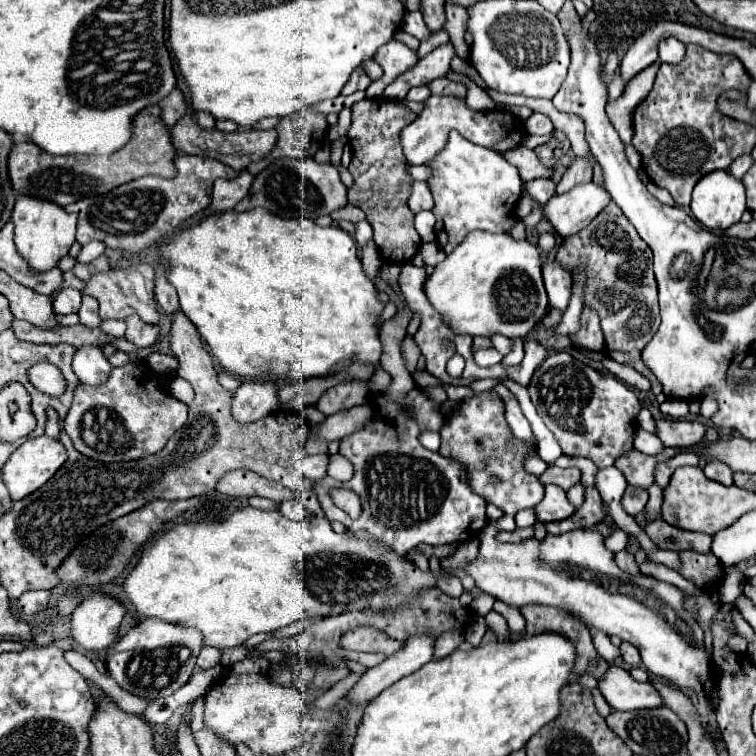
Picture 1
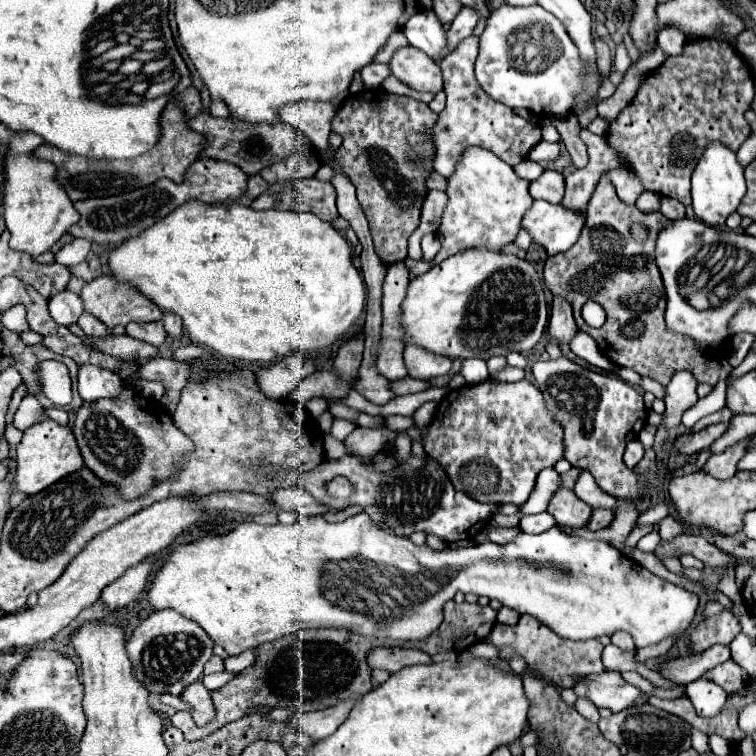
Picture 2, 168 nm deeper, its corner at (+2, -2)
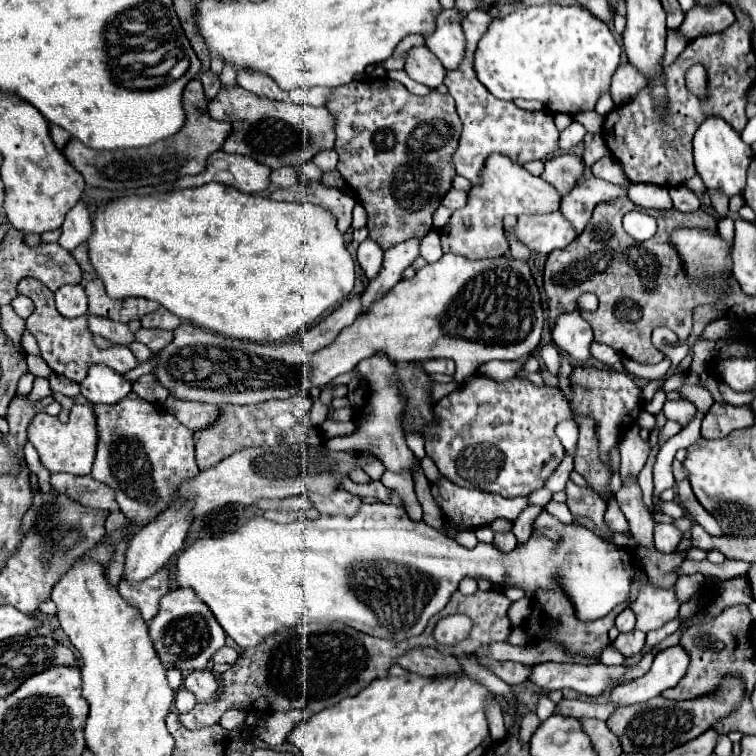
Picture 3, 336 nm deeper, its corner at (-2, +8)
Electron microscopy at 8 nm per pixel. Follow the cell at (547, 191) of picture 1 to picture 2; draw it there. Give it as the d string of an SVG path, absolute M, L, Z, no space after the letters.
M544 170L544 174L530 184L530 194L534 200L560 204L564 196L564 176L556 170Z

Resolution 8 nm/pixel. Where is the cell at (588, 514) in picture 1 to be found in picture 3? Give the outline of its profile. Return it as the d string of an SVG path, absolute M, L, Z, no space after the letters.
M610 498L608 502L608 510L606 510L606 516L604 516L604 522L606 526L612 530L612 532L626 532L628 530L628 522L616 502L616 498Z

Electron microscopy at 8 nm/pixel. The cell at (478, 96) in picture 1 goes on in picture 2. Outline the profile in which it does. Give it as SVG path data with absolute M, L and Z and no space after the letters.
M412 46L400 48L390 60L390 68L392 74L396 78L402 78L402 82L412 90L432 92L432 94L442 90L440 66L418 48Z

